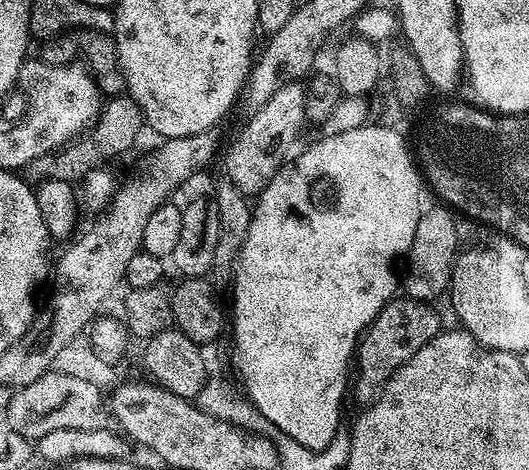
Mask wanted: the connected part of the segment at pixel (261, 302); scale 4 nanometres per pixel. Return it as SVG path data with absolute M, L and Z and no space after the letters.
M366 123L351 131L330 133L322 141L305 149L297 158L286 160L281 170L267 183L267 187L256 198L252 206L253 218L247 231L247 239L233 267L231 290L233 289L233 365L241 376L244 396L273 425L274 429L287 434L295 443L308 449L322 450L339 436L341 404L347 399L347 386L351 381L351 362L365 331L379 315L381 309L395 297L399 289L399 273L393 270L393 260L404 258L411 247L415 227L423 212L421 187L423 177L419 172L414 154L405 146L407 137L378 123Z

